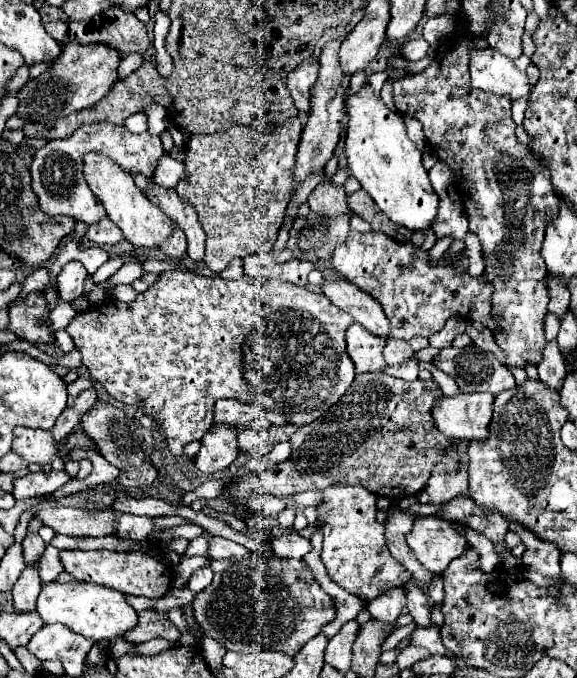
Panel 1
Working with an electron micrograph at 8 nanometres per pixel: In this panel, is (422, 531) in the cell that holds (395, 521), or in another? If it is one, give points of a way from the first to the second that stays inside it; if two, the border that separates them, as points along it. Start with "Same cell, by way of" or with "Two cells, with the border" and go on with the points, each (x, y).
Two cells, with the border (414, 519), (412, 530), (406, 535), (407, 544), (415, 553), (417, 560), (429, 572), (435, 575)

